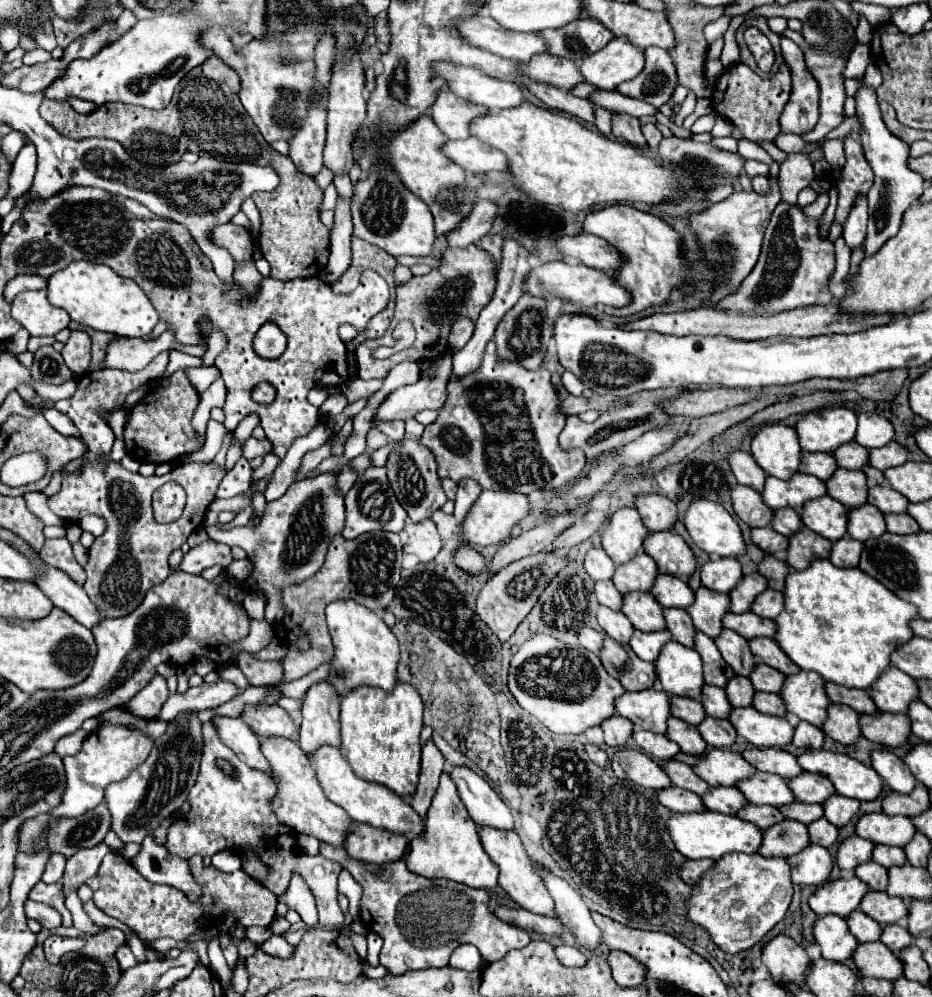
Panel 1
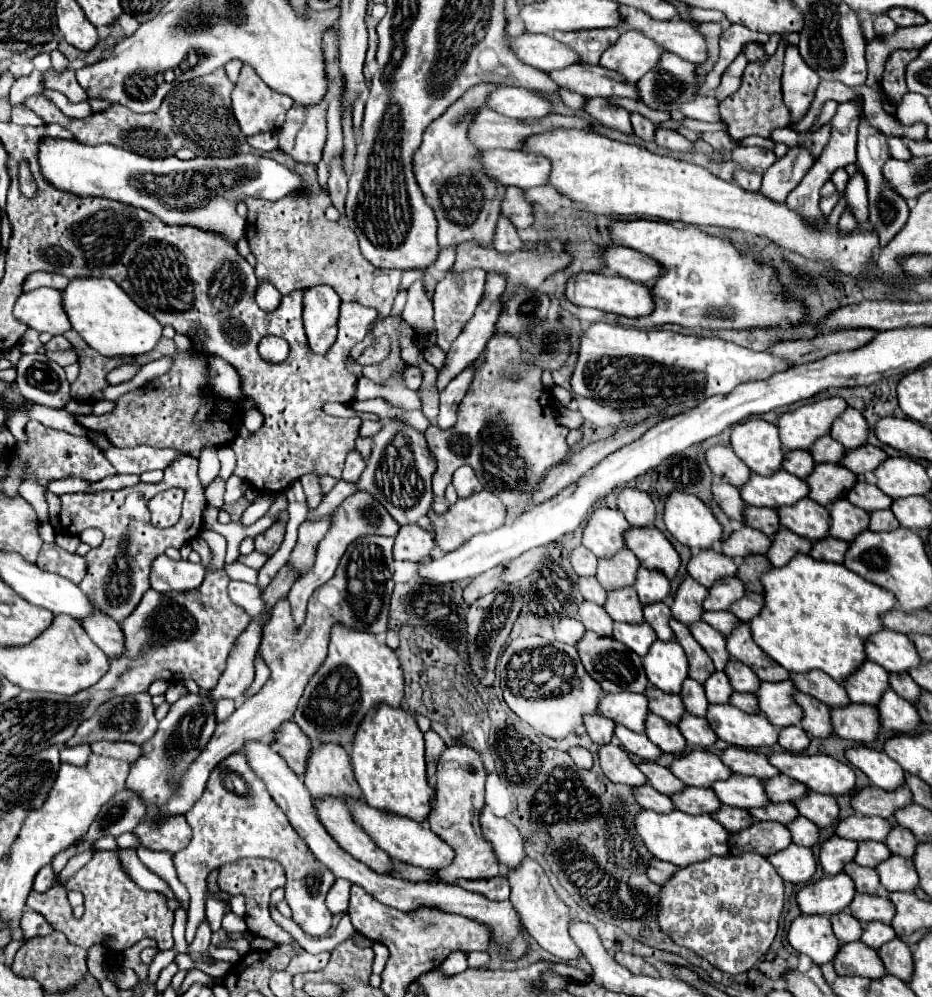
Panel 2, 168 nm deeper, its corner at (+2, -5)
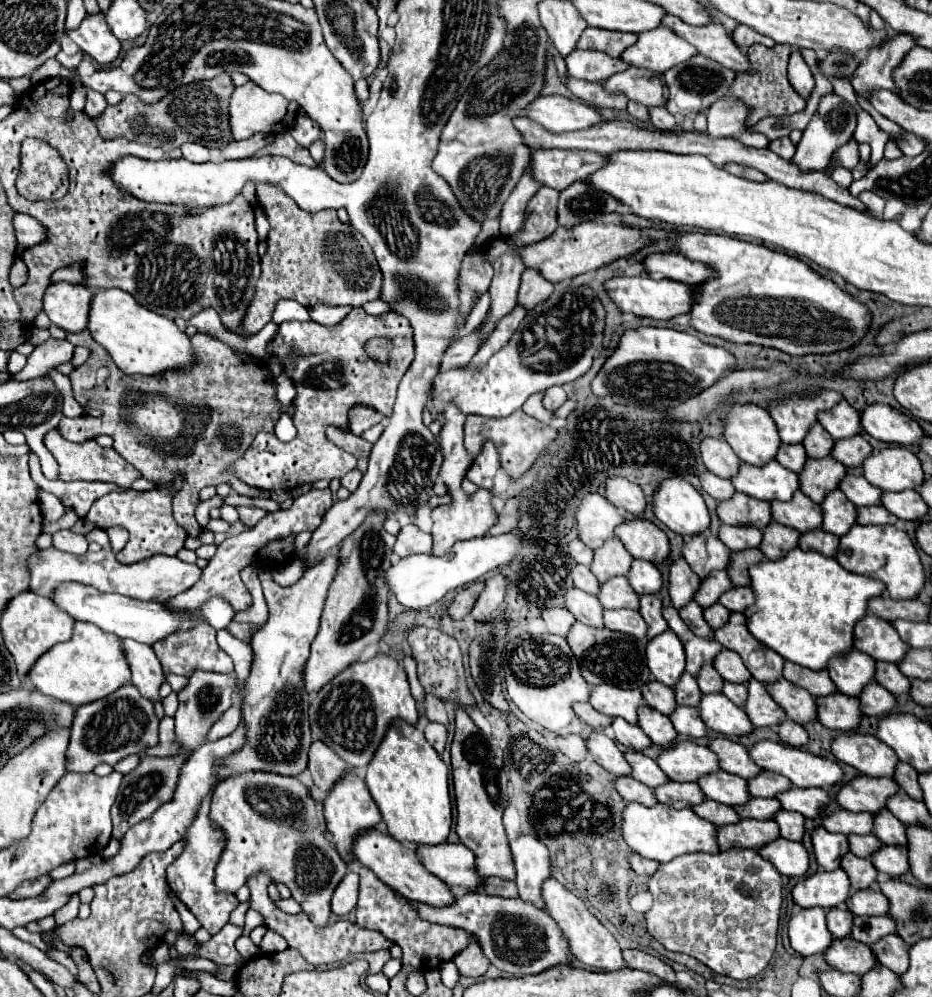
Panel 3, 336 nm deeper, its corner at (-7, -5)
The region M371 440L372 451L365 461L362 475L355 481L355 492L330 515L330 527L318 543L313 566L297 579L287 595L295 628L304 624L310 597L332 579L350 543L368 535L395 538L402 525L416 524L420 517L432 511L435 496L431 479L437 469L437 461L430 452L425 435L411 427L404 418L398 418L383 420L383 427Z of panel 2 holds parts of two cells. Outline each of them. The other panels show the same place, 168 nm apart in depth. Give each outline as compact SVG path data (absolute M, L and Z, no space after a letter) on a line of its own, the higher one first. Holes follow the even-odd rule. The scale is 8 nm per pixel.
M398 418L383 420L383 427L371 440L372 451L365 461L362 475L355 481L355 492L372 494L398 525L416 524L420 517L432 511L435 498L431 479L437 469L437 461L430 452L425 435L411 427L404 418Z
M365 491L354 492L352 495L346 497L334 512L332 512L330 527L318 543L318 547L315 552L315 561L310 570L308 570L302 577L299 577L290 588L290 592L287 595L287 601L290 605L290 612L293 615L293 622L295 628L300 628L304 624L307 606L310 597L312 597L314 591L319 589L321 585L327 583L329 579L332 579L338 562L344 556L348 545L353 543L355 539L368 535L381 535L385 537L395 538L401 525L398 525L392 519L392 516L388 514L387 509L384 509L377 499L372 497L372 494L368 494Z

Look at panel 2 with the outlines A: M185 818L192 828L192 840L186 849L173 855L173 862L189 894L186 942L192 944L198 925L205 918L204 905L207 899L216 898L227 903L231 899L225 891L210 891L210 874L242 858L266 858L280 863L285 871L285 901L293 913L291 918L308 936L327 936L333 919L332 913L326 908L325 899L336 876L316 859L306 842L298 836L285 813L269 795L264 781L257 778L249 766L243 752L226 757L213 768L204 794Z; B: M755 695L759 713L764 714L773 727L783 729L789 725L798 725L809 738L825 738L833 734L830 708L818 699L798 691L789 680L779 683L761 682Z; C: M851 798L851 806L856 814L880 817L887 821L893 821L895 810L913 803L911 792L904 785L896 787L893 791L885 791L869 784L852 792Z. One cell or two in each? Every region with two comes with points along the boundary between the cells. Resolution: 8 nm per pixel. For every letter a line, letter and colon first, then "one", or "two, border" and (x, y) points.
A: one
B: two, border (797, 690), (791, 698), (802, 713), (799, 726)
C: one

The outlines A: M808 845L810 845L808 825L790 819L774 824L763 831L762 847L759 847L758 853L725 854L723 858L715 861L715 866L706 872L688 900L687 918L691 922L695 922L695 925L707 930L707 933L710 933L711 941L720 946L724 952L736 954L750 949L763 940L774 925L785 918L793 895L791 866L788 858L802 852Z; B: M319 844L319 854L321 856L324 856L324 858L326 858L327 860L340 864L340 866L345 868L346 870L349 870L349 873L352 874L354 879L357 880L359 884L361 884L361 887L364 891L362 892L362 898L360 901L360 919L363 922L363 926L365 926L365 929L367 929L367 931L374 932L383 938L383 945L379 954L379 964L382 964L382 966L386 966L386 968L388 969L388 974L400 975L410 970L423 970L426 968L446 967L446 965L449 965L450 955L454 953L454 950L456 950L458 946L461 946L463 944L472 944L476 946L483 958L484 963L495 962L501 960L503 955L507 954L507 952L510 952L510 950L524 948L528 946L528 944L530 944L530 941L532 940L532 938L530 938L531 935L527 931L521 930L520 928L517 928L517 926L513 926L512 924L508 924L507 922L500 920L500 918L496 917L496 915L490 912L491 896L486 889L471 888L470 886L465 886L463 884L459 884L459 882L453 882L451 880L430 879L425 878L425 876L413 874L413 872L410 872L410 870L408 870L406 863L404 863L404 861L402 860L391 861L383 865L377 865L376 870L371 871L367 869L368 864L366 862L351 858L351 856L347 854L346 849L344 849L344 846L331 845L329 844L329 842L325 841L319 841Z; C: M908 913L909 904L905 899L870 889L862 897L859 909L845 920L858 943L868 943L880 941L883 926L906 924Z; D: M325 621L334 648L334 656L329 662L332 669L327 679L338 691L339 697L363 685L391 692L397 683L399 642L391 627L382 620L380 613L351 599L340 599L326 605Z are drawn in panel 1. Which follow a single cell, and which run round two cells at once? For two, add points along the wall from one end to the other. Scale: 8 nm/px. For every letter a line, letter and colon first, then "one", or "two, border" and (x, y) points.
A: two, border (758, 853), (768, 857), (785, 857), (787, 859)
B: one
C: two, border (859, 909), (873, 918), (882, 927)
D: one

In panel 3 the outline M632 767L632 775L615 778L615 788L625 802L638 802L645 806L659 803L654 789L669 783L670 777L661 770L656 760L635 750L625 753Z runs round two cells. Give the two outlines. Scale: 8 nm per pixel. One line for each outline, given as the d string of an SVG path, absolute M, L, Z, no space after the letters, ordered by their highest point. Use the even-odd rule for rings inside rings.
M632 750L630 753L625 753L625 760L632 767L630 776L653 790L670 781L670 777L661 770L656 760L647 757L644 752Z
M631 776L615 778L615 788L625 802L638 802L645 806L659 803L654 790Z

